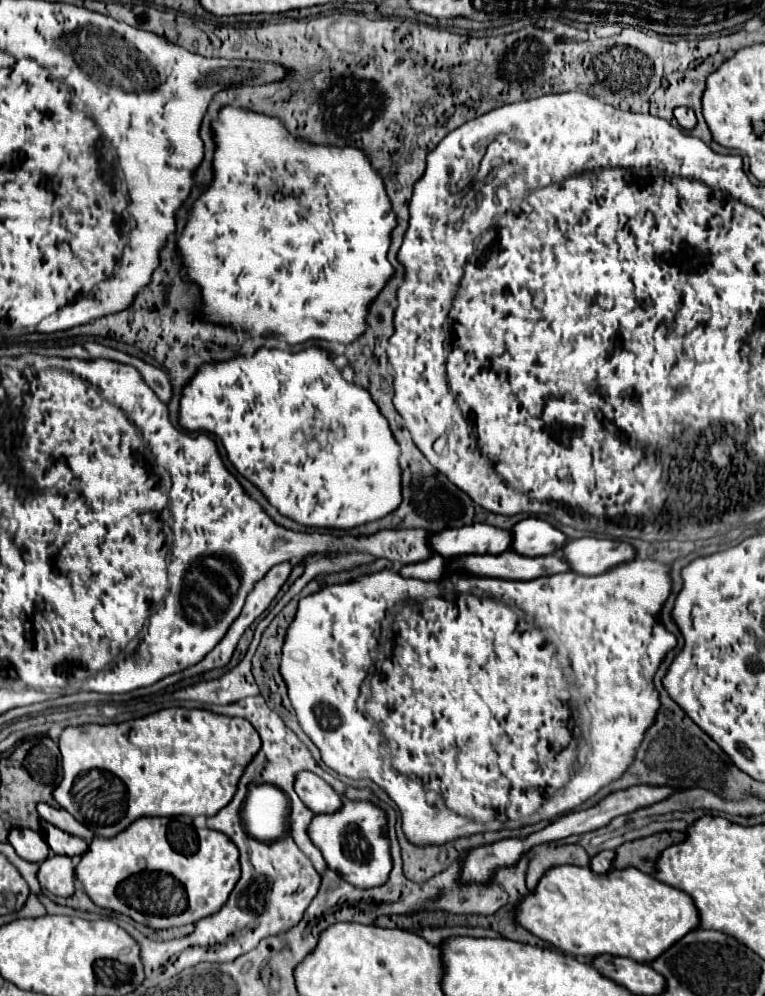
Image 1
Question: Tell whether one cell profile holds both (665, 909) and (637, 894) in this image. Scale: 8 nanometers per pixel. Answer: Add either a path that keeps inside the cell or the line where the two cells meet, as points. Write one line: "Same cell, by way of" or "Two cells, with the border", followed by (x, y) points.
Same cell, by way of (656, 910)

